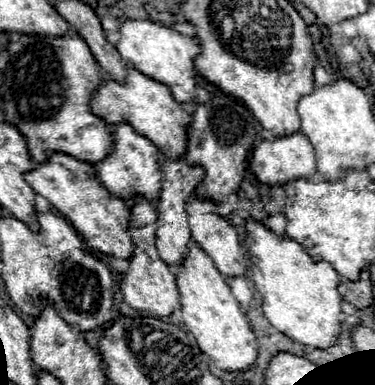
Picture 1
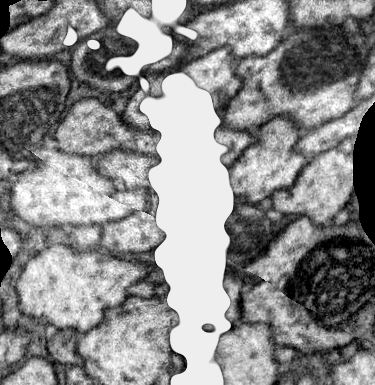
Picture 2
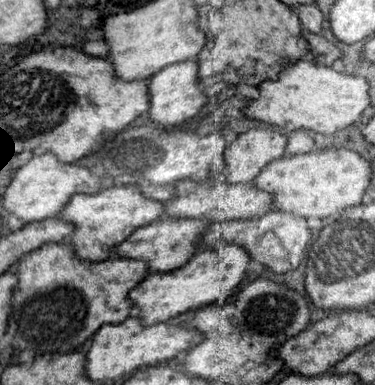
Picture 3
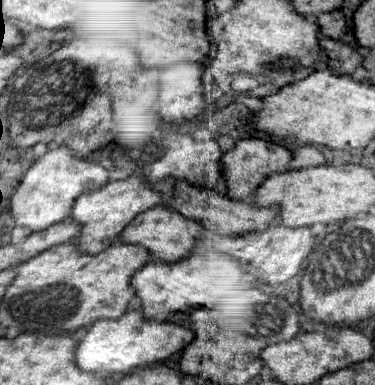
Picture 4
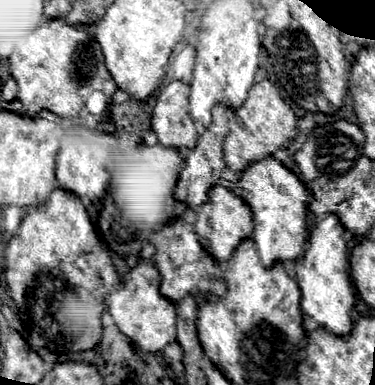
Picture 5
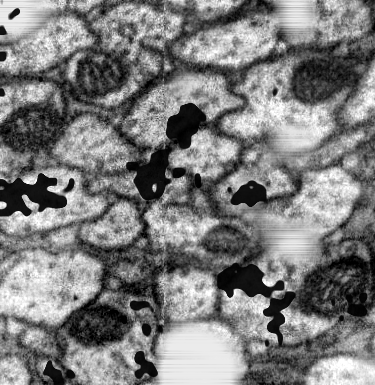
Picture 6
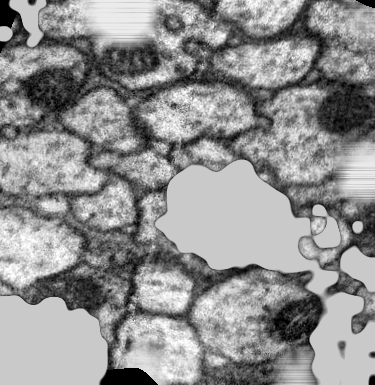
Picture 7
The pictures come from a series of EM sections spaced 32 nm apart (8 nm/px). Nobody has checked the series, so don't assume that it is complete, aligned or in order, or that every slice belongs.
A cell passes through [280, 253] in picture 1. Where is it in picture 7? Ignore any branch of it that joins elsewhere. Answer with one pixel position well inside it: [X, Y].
[21, 247]

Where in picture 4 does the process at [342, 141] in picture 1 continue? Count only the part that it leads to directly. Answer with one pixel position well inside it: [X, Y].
[173, 27]

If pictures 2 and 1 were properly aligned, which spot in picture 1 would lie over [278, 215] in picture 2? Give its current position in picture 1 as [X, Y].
[201, 94]

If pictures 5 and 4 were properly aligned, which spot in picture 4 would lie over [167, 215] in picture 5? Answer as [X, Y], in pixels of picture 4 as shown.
[163, 181]

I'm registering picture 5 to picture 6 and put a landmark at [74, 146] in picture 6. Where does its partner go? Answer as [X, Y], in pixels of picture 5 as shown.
[266, 101]

